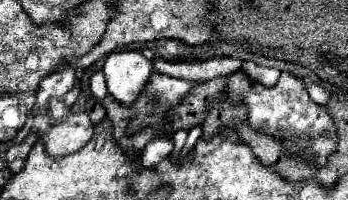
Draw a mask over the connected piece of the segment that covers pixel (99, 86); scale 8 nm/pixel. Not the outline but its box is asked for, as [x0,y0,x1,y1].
[89,72,107,98]

